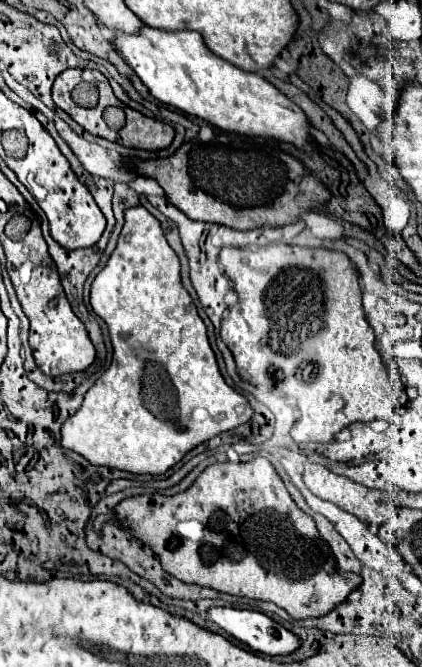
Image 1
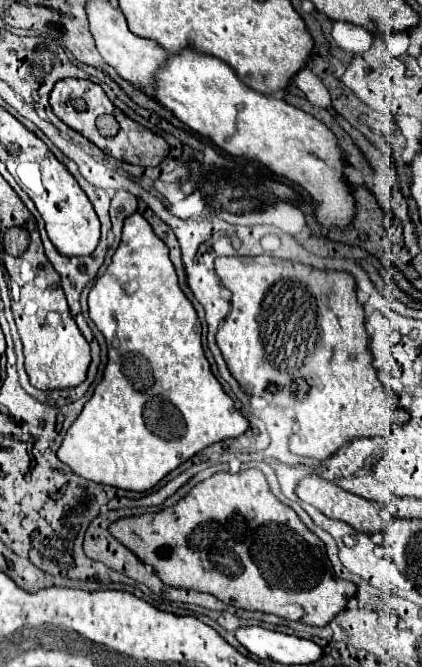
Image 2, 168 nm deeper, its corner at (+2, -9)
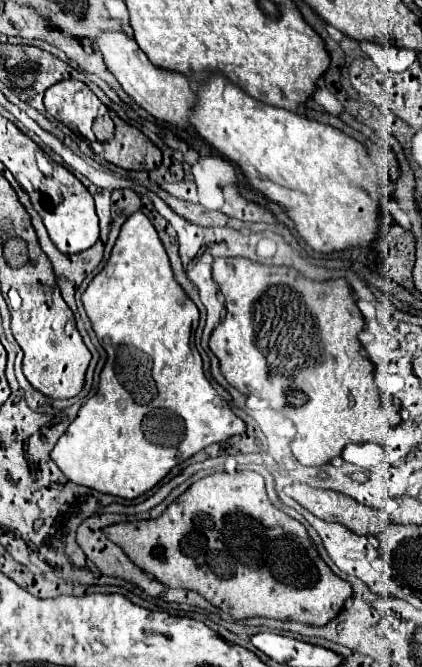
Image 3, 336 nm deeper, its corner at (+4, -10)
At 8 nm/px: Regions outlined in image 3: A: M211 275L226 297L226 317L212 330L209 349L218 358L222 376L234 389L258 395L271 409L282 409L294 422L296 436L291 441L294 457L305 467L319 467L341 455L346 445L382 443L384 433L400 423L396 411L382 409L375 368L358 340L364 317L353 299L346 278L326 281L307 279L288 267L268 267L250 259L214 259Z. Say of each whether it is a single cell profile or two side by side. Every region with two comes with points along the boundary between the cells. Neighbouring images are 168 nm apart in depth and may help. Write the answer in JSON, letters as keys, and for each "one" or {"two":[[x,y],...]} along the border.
{"A":"one"}

